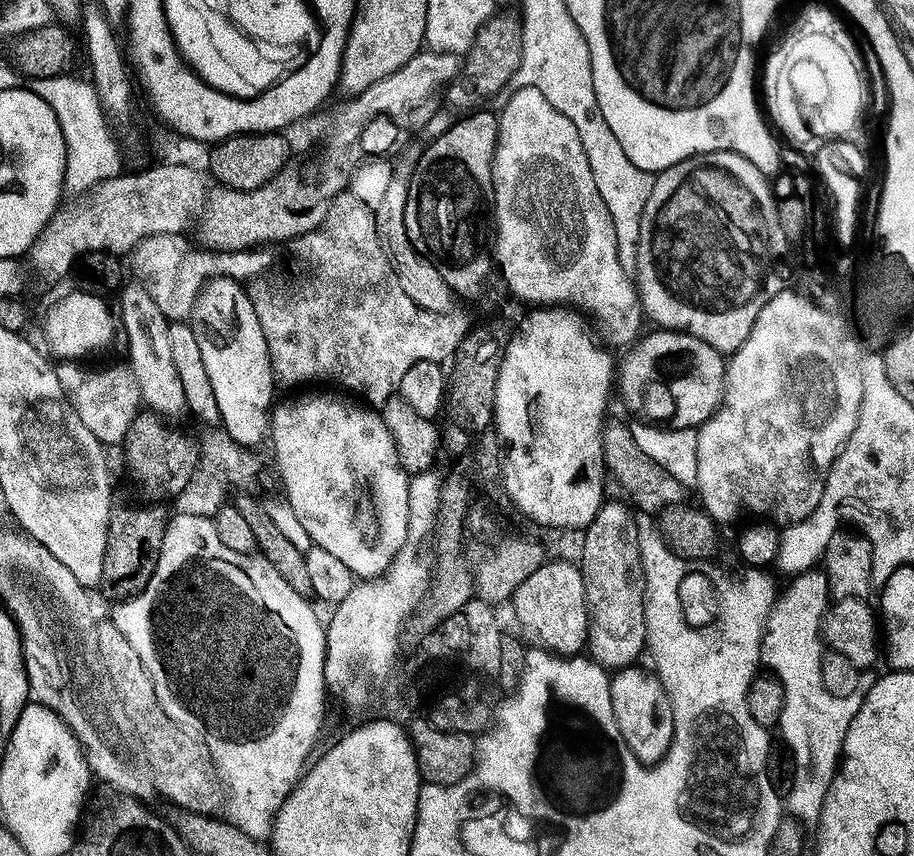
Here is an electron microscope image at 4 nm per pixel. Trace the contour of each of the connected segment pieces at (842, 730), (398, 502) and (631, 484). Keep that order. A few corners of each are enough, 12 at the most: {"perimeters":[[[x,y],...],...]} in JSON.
{"perimeters":[[[814,567],[768,615],[760,658],[796,760],[786,812],[820,827],[860,700],[822,686],[832,596]],[[296,396],[275,471],[353,577],[406,542],[410,476],[383,415]],[[605,423],[607,475],[637,509],[685,503],[683,479],[634,442],[627,423]]]}

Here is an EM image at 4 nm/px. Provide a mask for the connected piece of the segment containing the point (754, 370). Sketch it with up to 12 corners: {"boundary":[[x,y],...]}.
{"boundary":[[779,292],[696,433],[699,503],[780,526],[858,422],[835,311]]}

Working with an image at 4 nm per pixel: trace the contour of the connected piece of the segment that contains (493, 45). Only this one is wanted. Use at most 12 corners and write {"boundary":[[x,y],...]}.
{"boundary":[[495,13],[444,92],[464,114],[511,83],[523,25]]}

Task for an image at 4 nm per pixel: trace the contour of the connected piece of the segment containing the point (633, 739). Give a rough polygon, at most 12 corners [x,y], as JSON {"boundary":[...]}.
{"boundary":[[641,666],[611,677],[618,730],[637,762],[670,750],[672,699]]}

